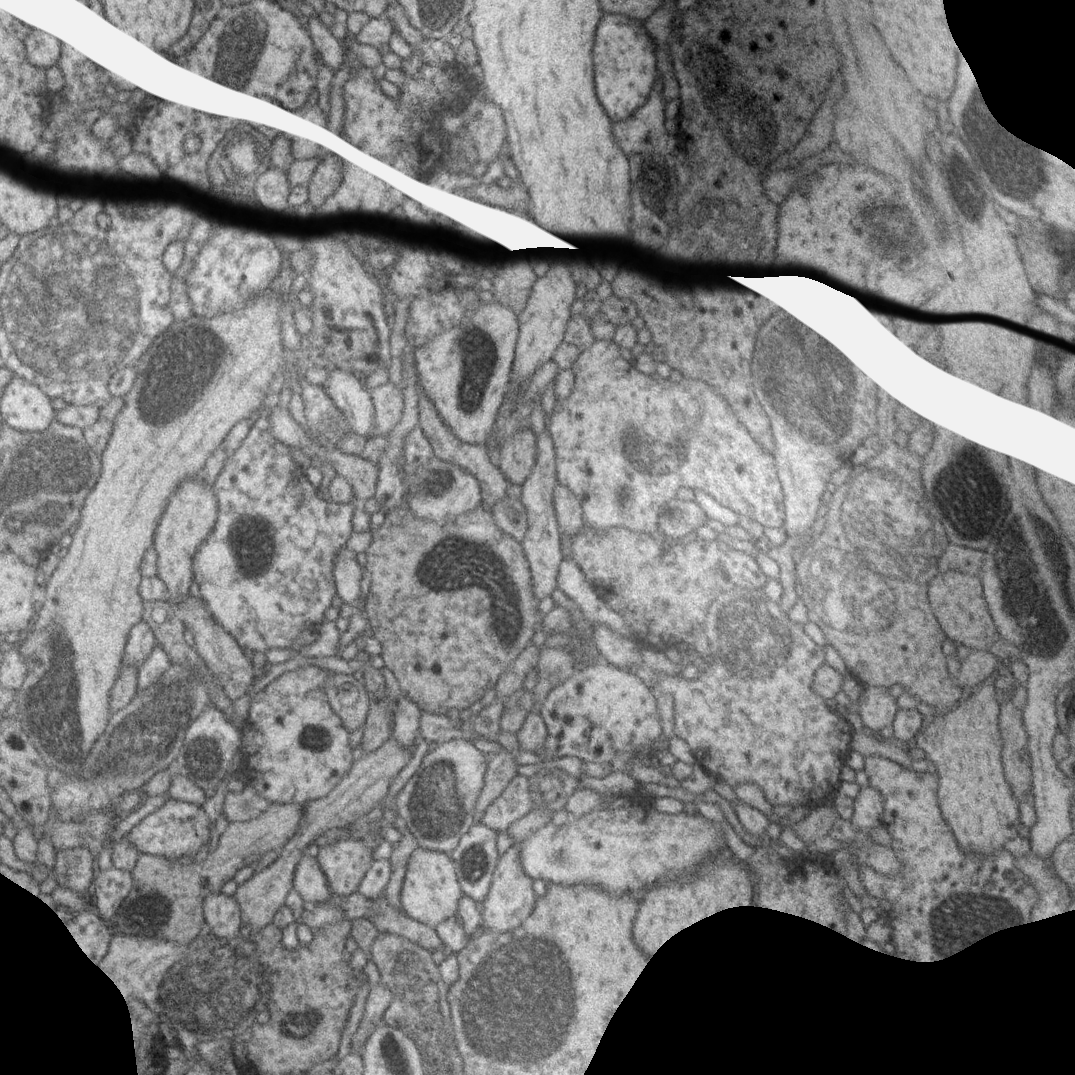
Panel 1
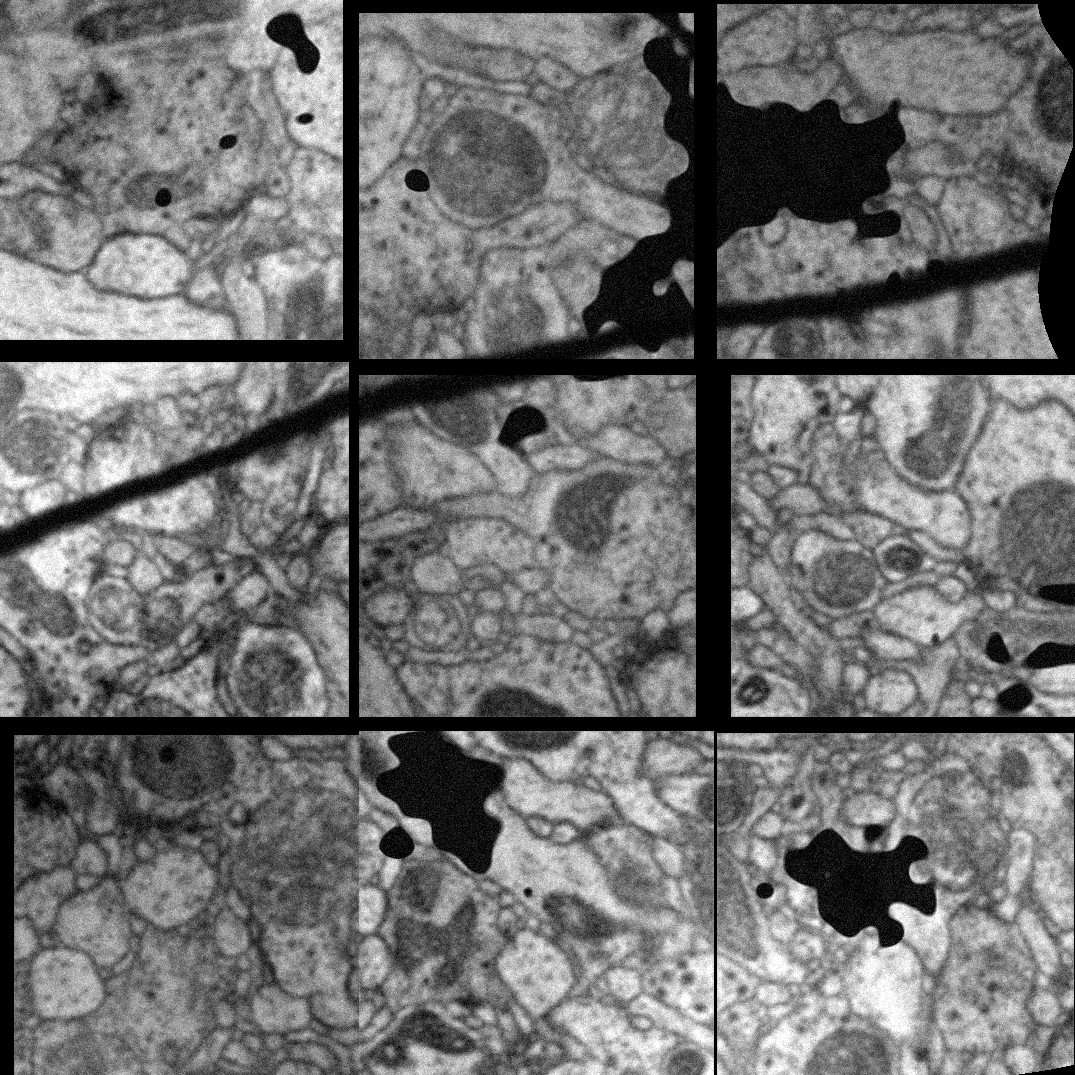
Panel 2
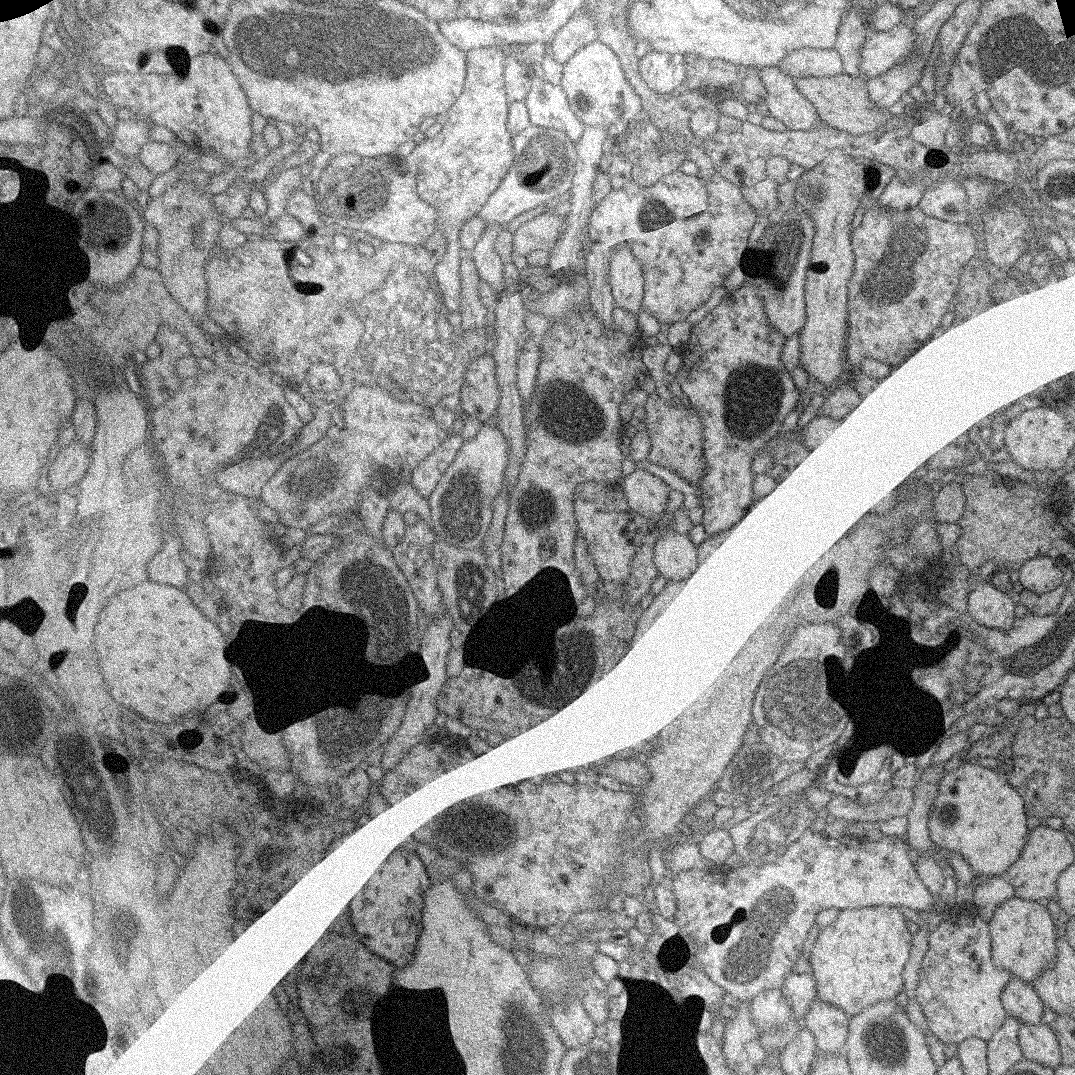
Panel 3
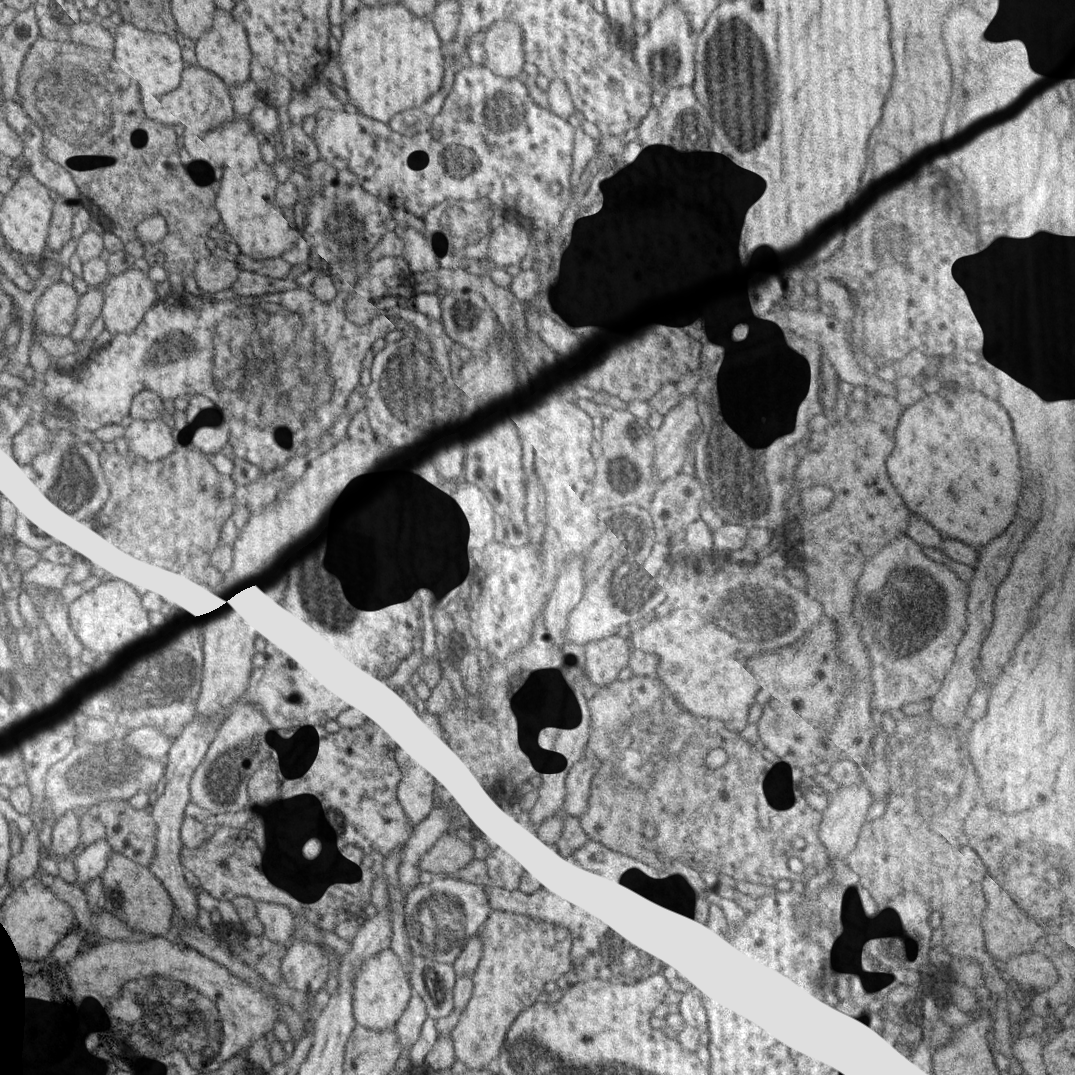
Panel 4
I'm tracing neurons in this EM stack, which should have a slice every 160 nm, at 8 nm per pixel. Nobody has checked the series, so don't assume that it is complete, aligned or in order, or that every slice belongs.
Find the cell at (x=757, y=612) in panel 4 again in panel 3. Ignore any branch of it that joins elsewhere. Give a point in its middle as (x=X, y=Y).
(x=392, y=437)

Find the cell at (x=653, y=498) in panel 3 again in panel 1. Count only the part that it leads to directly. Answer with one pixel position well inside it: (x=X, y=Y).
(x=386, y=401)

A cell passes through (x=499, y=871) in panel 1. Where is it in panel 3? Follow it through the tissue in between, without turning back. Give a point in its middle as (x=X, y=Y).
(x=459, y=169)

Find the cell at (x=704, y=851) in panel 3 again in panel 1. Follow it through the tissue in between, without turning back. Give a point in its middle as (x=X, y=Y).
(x=271, y=189)

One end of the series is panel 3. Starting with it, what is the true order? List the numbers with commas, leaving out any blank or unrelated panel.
3, 4, 2, 1

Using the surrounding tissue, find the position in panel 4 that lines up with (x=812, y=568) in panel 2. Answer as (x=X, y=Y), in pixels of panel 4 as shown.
(x=441, y=902)

